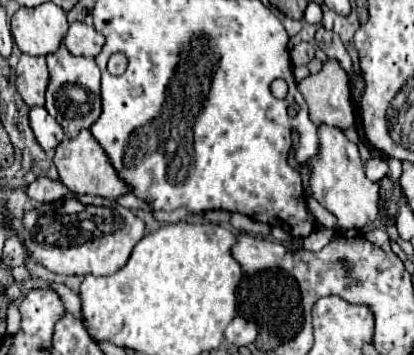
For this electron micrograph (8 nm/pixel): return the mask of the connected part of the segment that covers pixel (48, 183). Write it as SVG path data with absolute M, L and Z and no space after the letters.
M42 175L34 183L28 185L26 193L30 199L34 199L38 203L50 203L50 201L62 199L68 193L68 189L60 181L54 181L54 179L48 179Z

